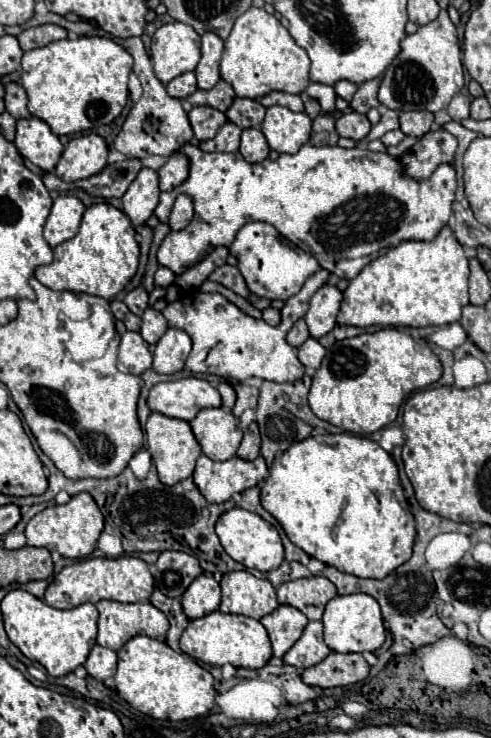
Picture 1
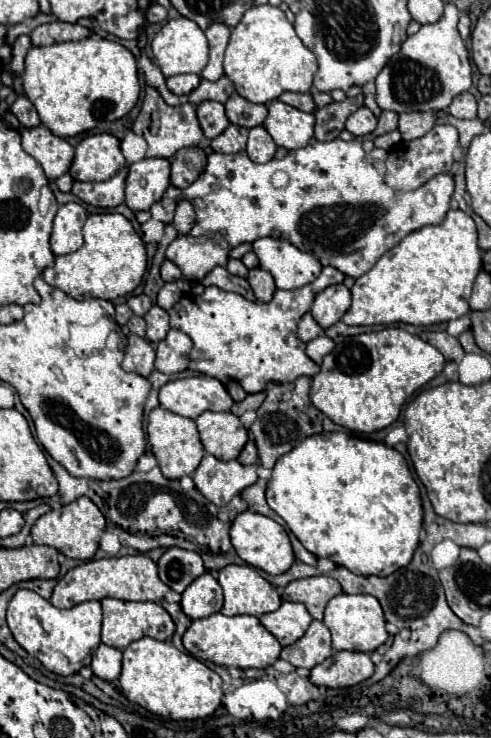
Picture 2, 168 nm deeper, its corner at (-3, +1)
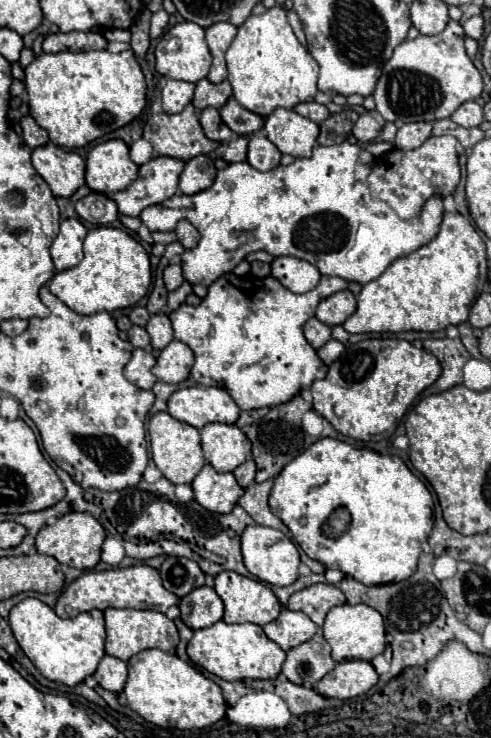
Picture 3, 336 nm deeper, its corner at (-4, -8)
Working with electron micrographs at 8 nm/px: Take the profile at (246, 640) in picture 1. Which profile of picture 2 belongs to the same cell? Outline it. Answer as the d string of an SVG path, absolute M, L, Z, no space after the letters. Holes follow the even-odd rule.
M213 613L205 619L195 619L191 627L183 635L183 645L185 649L201 659L201 661L211 661L215 665L235 665L239 669L249 669L249 667L269 667L275 663L275 659L281 653L279 641L261 625L261 621L253 615L235 615L227 617L223 613Z

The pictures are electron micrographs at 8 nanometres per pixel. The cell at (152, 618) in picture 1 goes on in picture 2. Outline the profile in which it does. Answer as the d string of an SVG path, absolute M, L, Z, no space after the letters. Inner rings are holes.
M103 599L103 629L101 629L101 641L115 649L125 649L129 643L141 639L141 637L153 637L159 641L169 641L175 633L175 623L169 617L169 613L159 603L129 603L121 599Z

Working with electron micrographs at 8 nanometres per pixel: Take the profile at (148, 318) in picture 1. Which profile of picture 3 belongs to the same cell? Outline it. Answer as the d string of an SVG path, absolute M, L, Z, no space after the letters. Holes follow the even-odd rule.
M154 314L150 318L150 322L146 324L146 330L152 338L152 348L154 350L164 350L172 340L174 340L174 332L172 332L172 324L170 318L166 314Z

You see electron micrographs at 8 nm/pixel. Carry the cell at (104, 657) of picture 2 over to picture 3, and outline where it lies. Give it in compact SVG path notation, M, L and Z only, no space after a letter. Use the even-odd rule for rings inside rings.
M104 656L98 664L98 670L94 674L96 682L110 692L122 692L126 678L128 678L128 664L124 660L118 660L114 656Z

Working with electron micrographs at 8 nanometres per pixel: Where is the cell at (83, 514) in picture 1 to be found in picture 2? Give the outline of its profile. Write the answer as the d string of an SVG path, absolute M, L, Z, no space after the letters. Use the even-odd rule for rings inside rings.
M79 497L73 503L63 505L61 509L51 509L49 513L41 515L31 527L31 537L33 537L33 543L37 545L49 545L49 547L55 547L59 553L63 553L65 557L87 561L99 549L99 539L103 531L105 531L103 513L97 509L97 505L91 499Z

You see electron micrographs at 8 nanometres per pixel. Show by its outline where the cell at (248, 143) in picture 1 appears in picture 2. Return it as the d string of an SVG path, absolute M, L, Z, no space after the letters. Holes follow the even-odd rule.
M253 127L249 131L249 141L247 141L247 153L255 163L267 163L269 159L273 159L277 151L275 141L271 139L271 135L265 131L265 127Z

